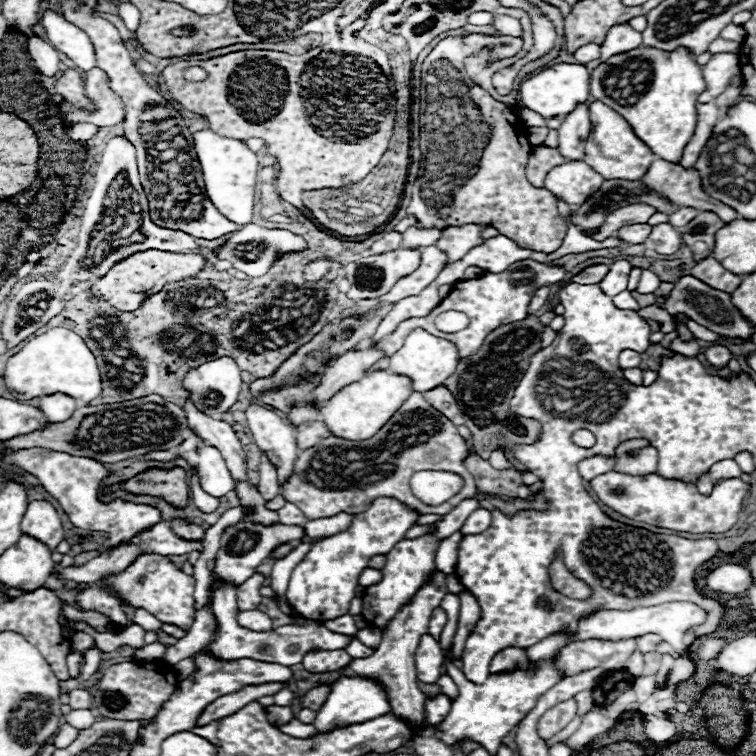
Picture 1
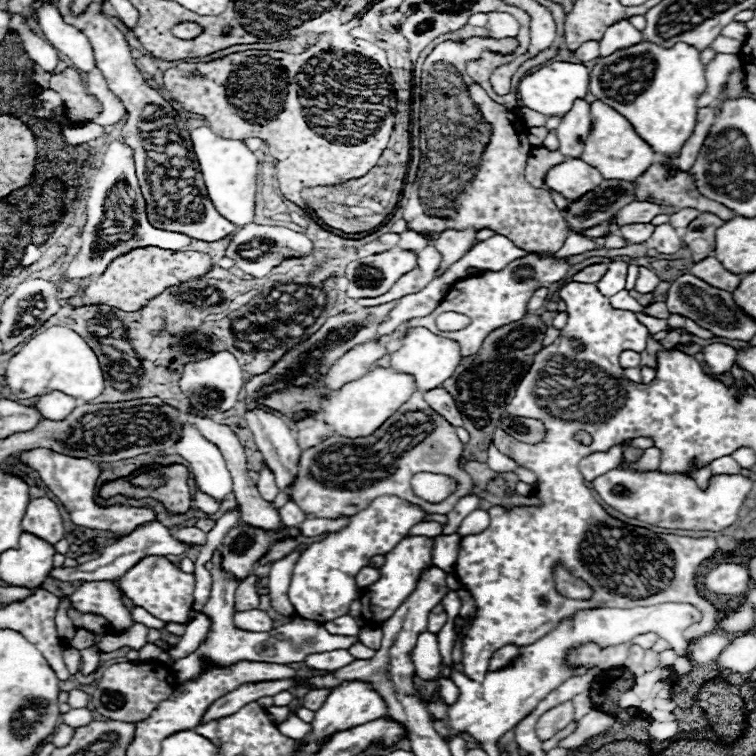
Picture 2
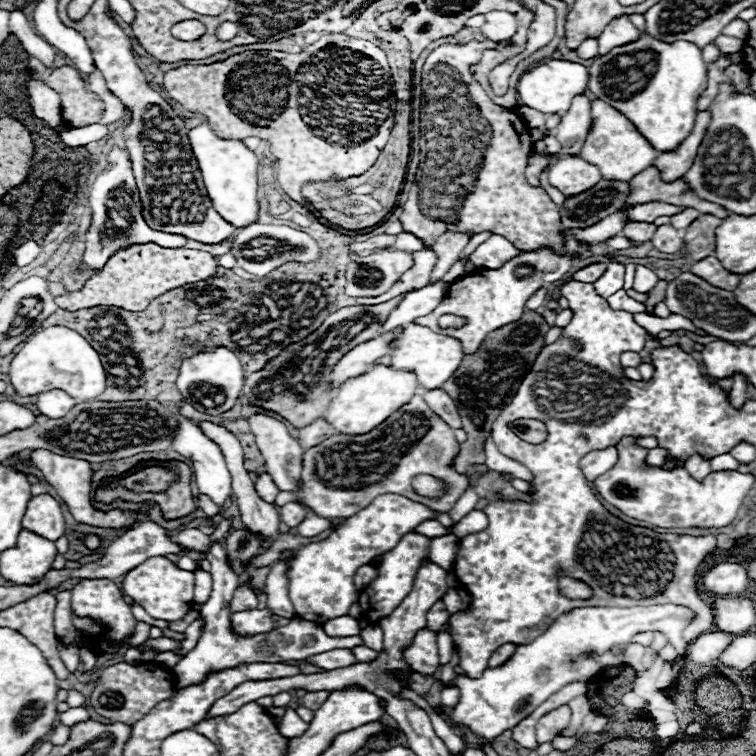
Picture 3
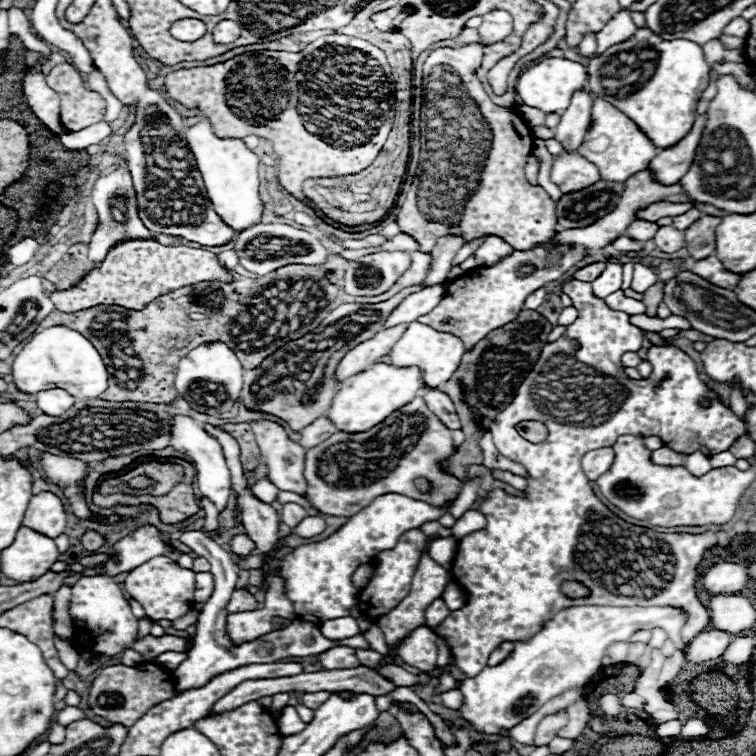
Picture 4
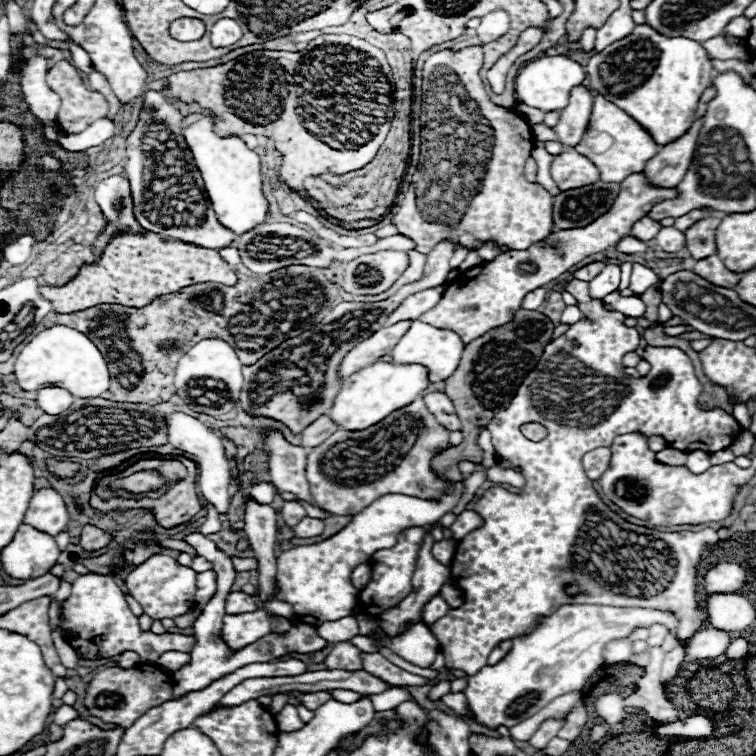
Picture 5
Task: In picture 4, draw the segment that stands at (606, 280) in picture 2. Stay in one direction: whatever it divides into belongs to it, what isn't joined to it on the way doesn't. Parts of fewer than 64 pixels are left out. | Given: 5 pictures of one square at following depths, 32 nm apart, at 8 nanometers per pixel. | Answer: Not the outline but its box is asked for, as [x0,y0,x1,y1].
[590,264,622,298]

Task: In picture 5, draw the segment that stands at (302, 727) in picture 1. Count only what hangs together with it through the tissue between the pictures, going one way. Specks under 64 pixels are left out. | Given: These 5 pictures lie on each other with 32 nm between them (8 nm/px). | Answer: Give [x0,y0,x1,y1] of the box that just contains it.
[274,704,302,732]

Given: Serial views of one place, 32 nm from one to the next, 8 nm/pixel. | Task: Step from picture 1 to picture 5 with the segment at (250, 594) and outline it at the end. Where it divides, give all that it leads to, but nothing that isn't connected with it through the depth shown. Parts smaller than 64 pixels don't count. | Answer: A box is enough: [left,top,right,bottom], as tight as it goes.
[226,592,258,614]

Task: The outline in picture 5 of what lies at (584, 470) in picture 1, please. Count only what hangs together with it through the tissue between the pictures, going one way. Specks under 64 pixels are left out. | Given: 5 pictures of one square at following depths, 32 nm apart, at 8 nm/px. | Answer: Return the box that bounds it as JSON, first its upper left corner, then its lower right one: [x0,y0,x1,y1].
[584,448,610,480]

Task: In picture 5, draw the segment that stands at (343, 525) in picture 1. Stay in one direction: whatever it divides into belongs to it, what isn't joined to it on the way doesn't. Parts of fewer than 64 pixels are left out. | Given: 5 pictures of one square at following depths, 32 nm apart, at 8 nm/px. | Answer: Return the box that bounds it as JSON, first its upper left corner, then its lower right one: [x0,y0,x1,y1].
[292,518,324,536]

